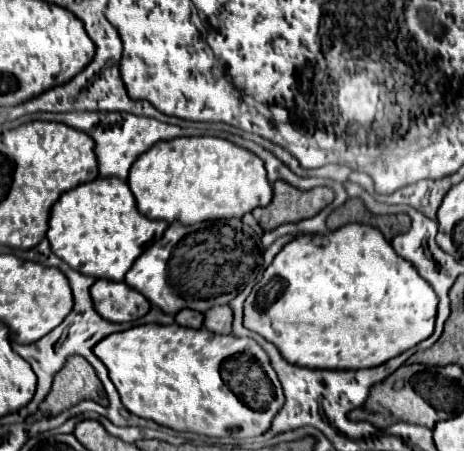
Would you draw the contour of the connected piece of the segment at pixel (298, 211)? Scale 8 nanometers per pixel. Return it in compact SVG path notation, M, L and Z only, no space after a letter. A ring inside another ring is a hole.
M279 179L273 183L273 201L265 207L253 209L253 217L261 223L265 231L269 231L283 223L295 223L313 217L333 199L335 193L331 187L315 187L311 191L301 191Z

